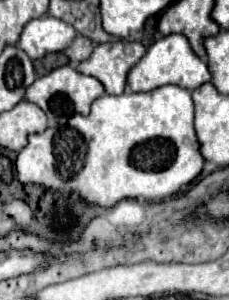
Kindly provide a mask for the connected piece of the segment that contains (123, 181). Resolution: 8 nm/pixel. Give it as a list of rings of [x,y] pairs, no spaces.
[[[164,85],[148,93],[102,95],[92,103],[90,115],[74,115],[66,127],[48,127],[28,137],[28,145],[18,153],[16,173],[20,183],[40,183],[56,191],[78,191],[88,203],[114,207],[128,197],[164,199],[194,183],[204,167],[200,141],[194,131],[192,93],[178,85]]]

